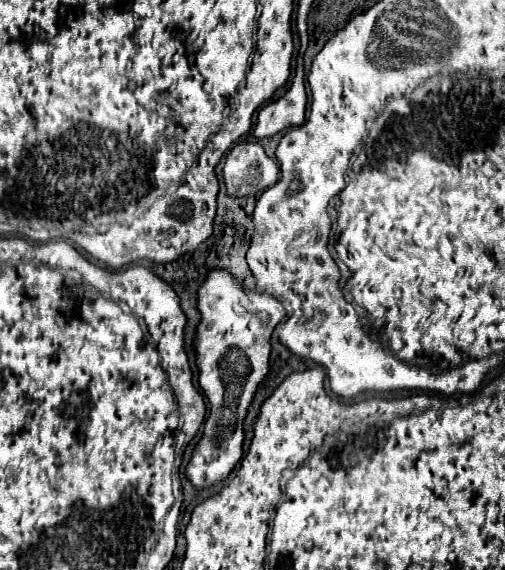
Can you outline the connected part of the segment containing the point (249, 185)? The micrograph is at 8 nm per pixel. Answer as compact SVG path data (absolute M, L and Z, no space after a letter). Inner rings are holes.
M236 143L222 167L228 195L246 197L262 193L278 181L278 165L264 153L260 143Z

